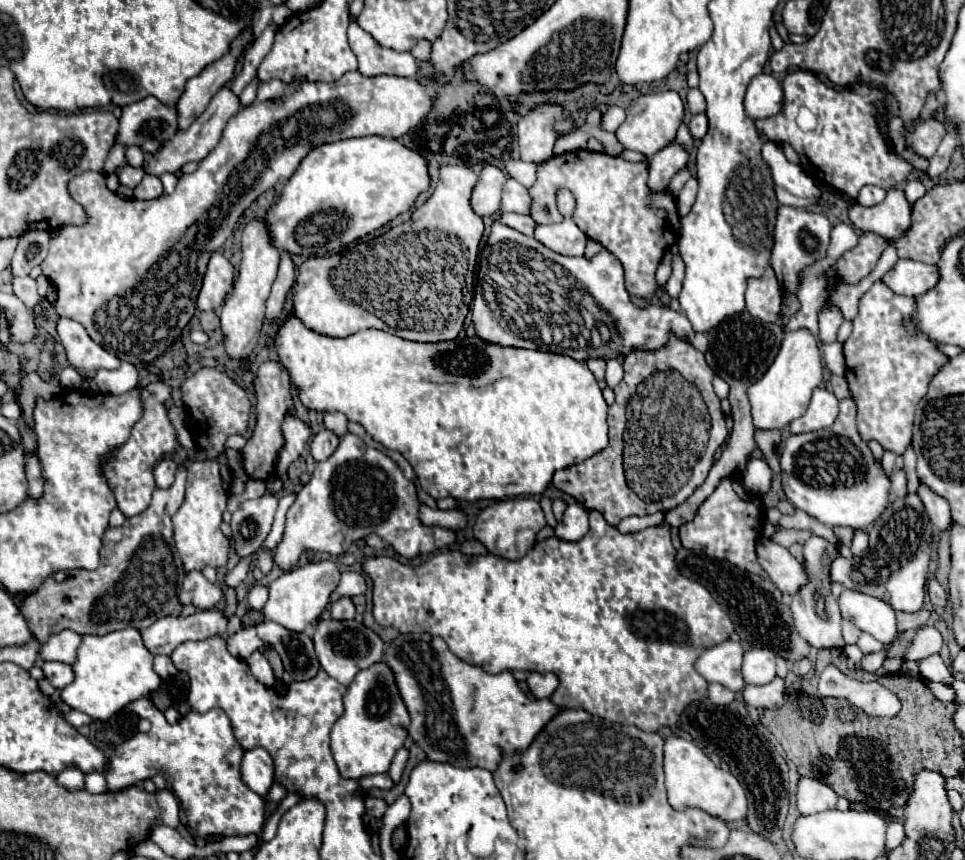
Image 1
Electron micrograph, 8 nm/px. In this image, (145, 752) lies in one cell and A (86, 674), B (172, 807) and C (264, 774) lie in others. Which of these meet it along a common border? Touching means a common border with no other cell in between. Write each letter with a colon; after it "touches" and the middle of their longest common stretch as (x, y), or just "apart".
A: touches (137, 699)
B: touches (174, 795)
C: touches (244, 781)

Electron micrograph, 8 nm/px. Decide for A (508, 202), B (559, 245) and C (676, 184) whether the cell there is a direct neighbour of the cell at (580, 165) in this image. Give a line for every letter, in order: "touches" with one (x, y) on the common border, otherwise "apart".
A: touches (530, 201)
B: touches (581, 229)
C: touches (671, 195)

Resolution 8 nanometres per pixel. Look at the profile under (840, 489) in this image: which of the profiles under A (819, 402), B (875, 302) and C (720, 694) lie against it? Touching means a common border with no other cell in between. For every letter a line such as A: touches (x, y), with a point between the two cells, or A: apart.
A: touches (819, 429)
B: touches (856, 420)
C: apart

